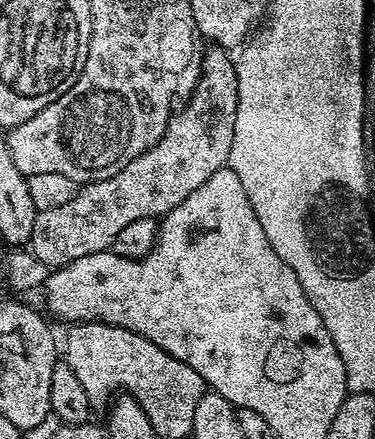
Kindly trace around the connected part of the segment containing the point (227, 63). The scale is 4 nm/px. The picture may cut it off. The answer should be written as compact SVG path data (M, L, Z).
M210 44L208 48L204 50L201 59L201 74L197 79L197 86L184 104L170 117L167 127L152 147L130 156L120 168L102 177L101 180L82 184L74 192L73 197L67 199L67 203L63 203L61 207L51 207L38 212L27 246L35 259L39 259L40 263L54 270L62 269L67 263L81 259L83 255L104 253L112 246L119 231L127 227L127 223L133 223L135 219L164 217L166 213L179 207L179 203L187 195L191 195L195 187L201 187L207 179L211 179L215 171L226 168L237 110L237 76L233 66L234 58L226 50L215 44Z

